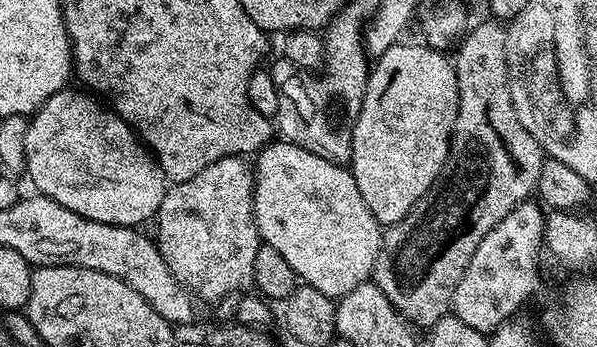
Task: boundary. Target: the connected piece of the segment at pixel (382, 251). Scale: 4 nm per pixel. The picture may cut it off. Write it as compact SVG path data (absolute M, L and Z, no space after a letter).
M495 18L487 19L477 28L475 25L455 49L454 67L460 97L444 169L406 218L383 229L371 275L382 294L390 298L398 314L417 329L431 329L432 325L449 315L454 290L462 274L466 274L466 266L470 266L470 258L474 258L478 242L482 242L482 238L486 238L486 234L490 234L490 230L494 230L510 210L525 203L535 193L538 174L546 159L540 143L532 137L530 130L526 130L526 126L522 126L518 110L514 110L514 102L510 98L507 27Z

